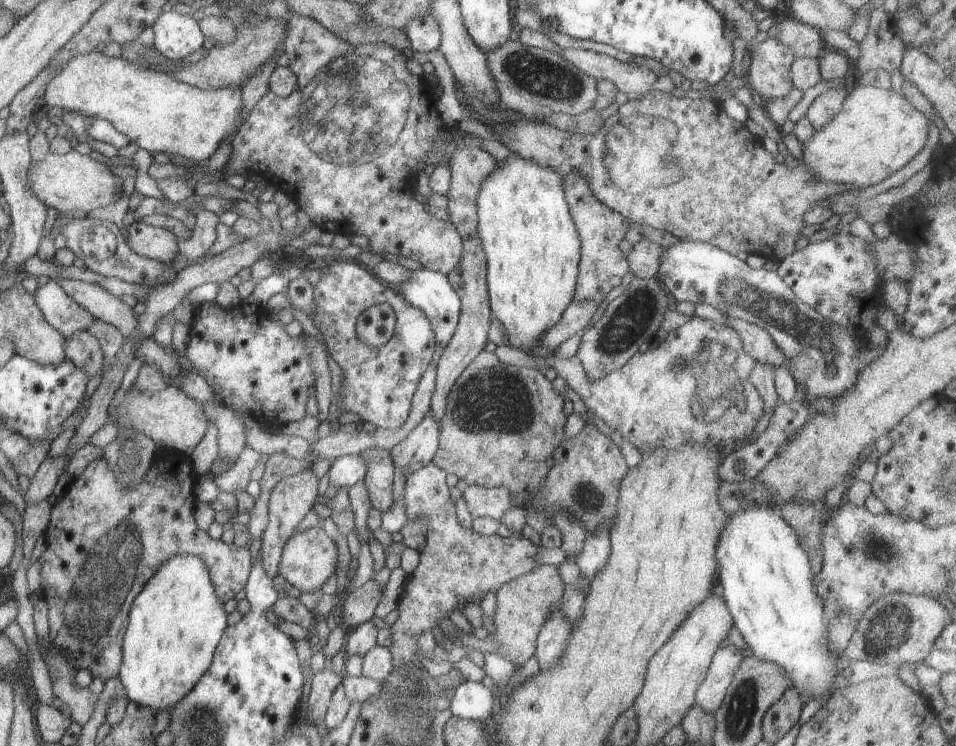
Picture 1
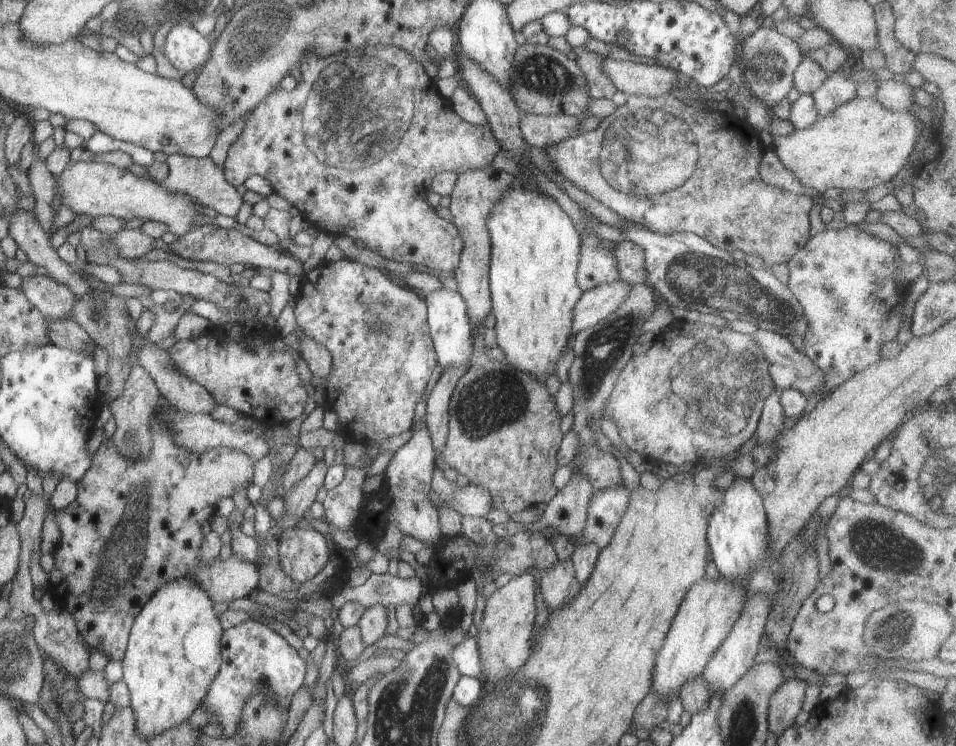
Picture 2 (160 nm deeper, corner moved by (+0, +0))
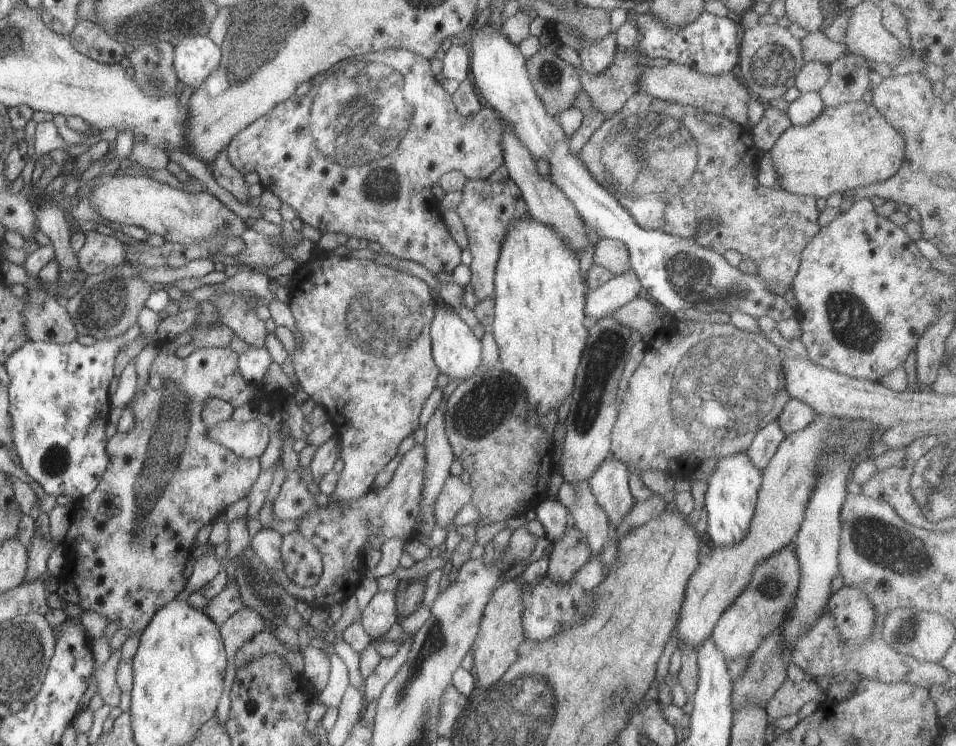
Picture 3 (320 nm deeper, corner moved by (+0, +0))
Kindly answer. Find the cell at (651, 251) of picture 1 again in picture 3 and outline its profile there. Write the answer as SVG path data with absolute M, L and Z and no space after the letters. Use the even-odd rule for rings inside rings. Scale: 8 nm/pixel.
M604 238L595 246L594 263L598 266L610 270L615 276L626 274L632 270L628 248L622 242Z

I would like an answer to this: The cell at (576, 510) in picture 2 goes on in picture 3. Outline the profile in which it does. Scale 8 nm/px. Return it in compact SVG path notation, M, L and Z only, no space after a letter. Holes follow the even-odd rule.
M606 317L589 323L586 348L576 370L571 410L565 421L566 436L560 474L570 484L590 480L592 474L602 466L602 462L612 456L611 434L619 410L618 384L635 345L631 336L632 330L616 322L614 318Z

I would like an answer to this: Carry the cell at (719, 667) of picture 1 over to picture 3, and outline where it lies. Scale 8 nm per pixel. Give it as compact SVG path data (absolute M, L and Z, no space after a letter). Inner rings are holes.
M794 543L762 560L752 574L746 590L734 600L734 604L718 620L712 634L716 648L724 654L724 660L736 660L742 656L751 656L762 645L766 637L782 624L786 610L793 605L800 581L800 566L794 554Z

